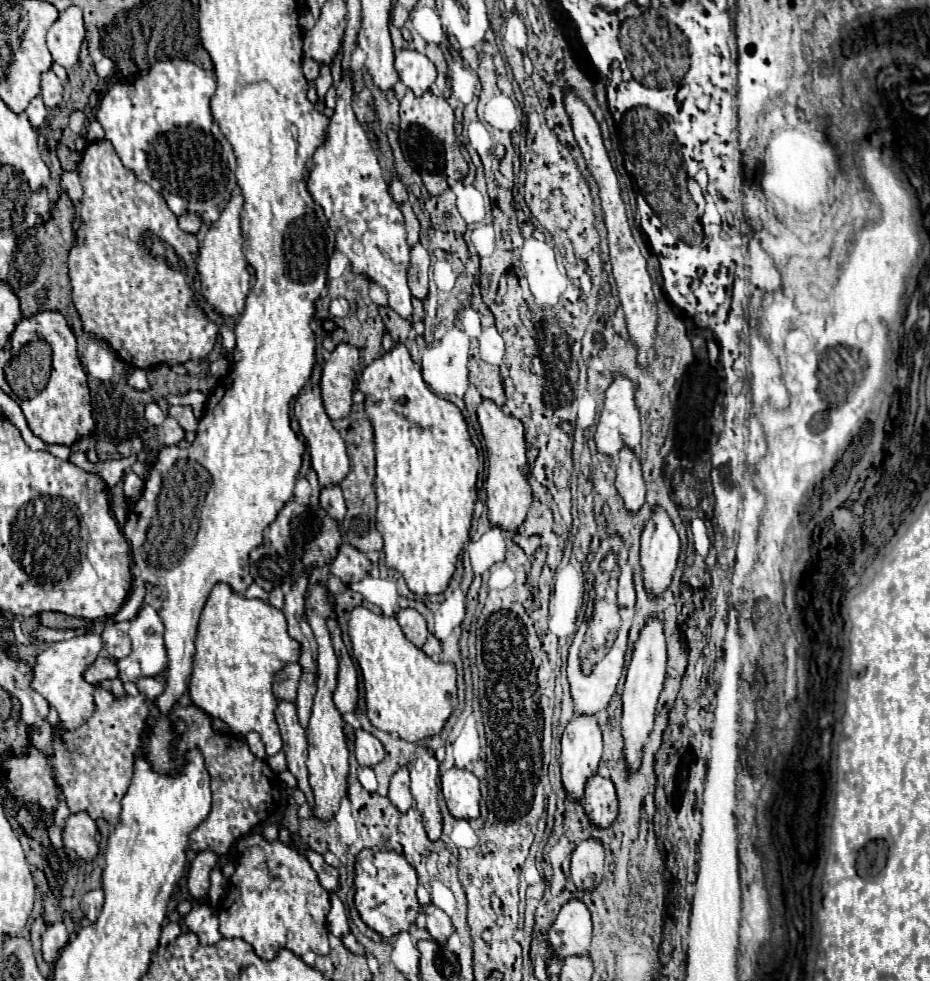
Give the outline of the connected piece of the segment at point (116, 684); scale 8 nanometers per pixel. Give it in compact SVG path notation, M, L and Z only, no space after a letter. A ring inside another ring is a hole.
M120 679L104 681L104 683L100 683L100 687L102 687L102 689L106 689L106 691L110 691L114 697L124 697L124 695L126 695L126 691L124 691L124 687L122 687L122 681L120 681Z

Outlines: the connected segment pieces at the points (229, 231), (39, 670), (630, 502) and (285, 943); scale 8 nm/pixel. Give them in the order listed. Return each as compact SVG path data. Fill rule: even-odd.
M236 193L220 213L220 219L208 227L200 257L198 257L198 273L202 281L202 295L204 299L220 313L238 317L244 311L246 297L250 291L250 275L248 275L248 261L242 253L242 235L240 235L240 211L242 211L242 195Z
M98 633L80 635L68 641L52 643L36 657L36 665L32 669L32 683L30 687L38 691L58 713L58 727L66 731L78 729L86 723L94 713L94 685L84 681L84 671L96 661L98 653L102 651L102 637Z
M622 447L618 453L616 489L622 495L626 509L638 511L644 505L646 487L642 479L642 469L640 469L640 457L630 447Z
M252 833L238 839L236 849L240 855L236 871L230 877L230 891L218 911L220 933L244 939L260 959L274 959L280 949L290 949L296 955L306 951L328 955L326 915L330 911L330 893L320 885L316 871L310 867L304 855L308 847L302 837L292 833L290 843L280 839L270 843L262 833Z

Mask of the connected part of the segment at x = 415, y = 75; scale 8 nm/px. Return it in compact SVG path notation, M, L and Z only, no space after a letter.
M410 49L396 51L396 71L402 83L410 87L416 97L426 93L436 79L434 63L426 55Z

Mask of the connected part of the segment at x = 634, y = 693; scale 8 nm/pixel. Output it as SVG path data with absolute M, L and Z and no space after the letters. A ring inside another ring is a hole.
M650 617L644 627L640 629L640 635L634 643L632 661L628 665L626 673L626 685L622 693L624 703L624 715L622 715L622 735L624 735L624 757L630 769L638 769L642 759L642 747L646 745L646 739L654 725L654 709L658 695L664 685L666 675L666 639L664 639L664 623L658 617Z

